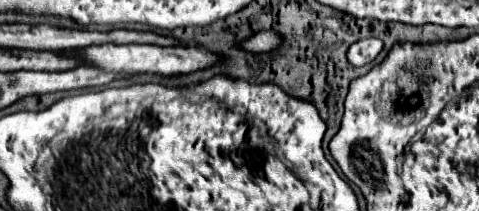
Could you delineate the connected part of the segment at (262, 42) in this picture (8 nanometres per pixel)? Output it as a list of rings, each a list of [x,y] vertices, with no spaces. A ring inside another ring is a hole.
[[[260,31],[248,37],[240,49],[248,49],[248,53],[268,53],[268,49],[276,49],[276,45],[280,45],[280,33]]]

